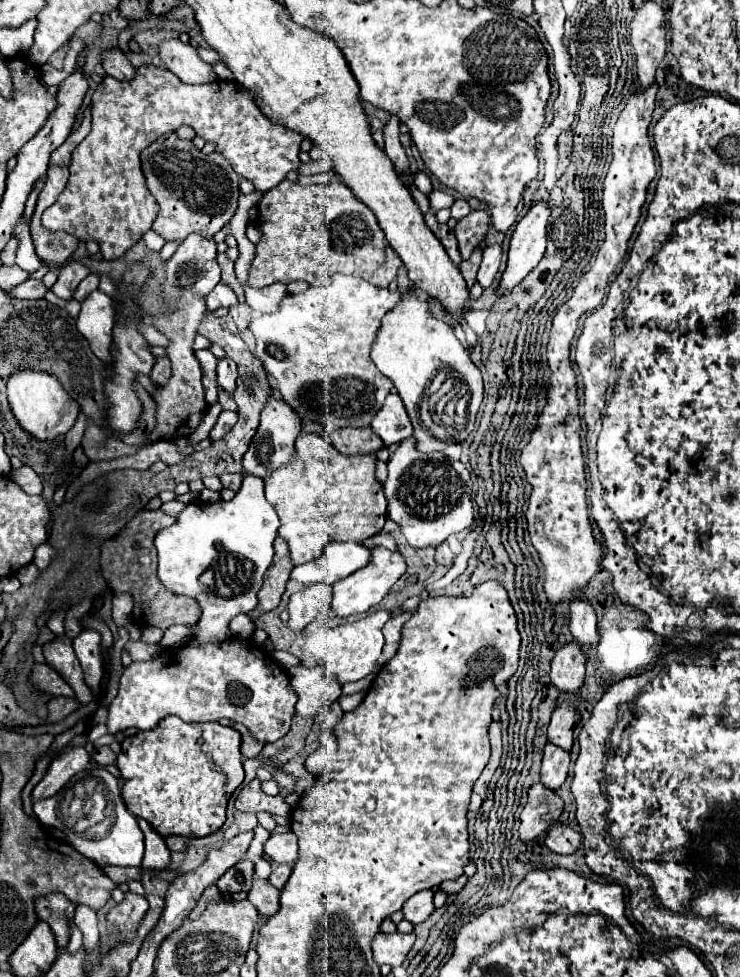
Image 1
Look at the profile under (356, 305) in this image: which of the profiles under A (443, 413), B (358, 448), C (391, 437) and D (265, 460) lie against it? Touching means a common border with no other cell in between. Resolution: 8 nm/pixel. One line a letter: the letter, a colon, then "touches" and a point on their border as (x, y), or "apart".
A: touches (374, 340)
B: touches (354, 427)
C: touches (378, 410)
D: touches (289, 406)

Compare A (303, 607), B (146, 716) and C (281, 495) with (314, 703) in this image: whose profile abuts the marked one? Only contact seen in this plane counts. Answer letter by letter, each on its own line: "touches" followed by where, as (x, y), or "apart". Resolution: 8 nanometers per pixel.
A: apart
B: touches (293, 690)
C: apart

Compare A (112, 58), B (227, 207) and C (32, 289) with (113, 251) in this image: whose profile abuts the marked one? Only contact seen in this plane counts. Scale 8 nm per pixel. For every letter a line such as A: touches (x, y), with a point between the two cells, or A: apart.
A: touches (122, 80)
B: touches (144, 176)
C: apart

